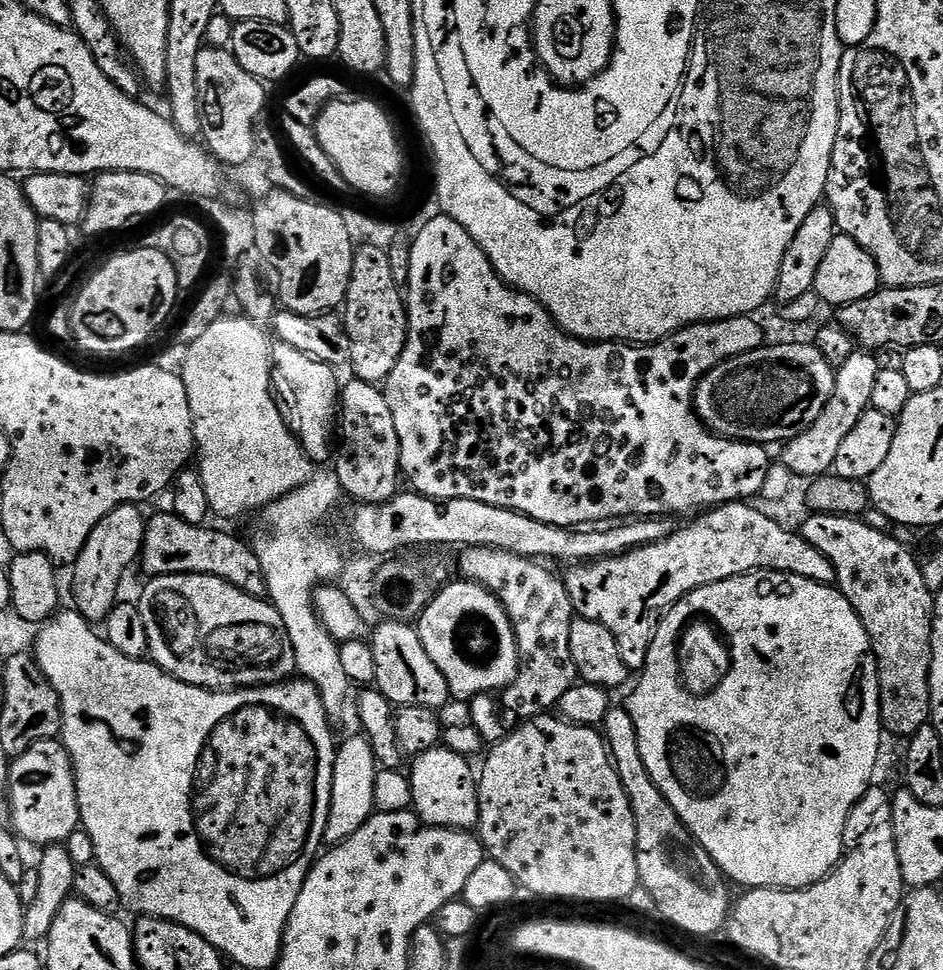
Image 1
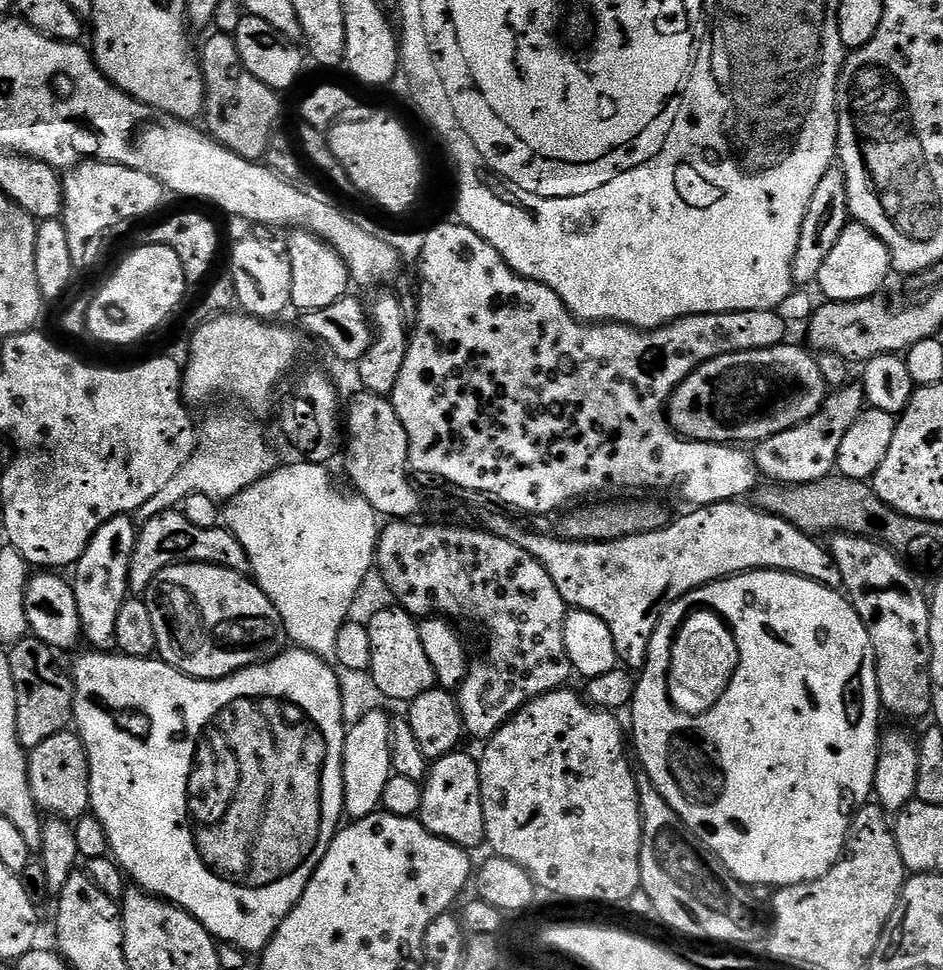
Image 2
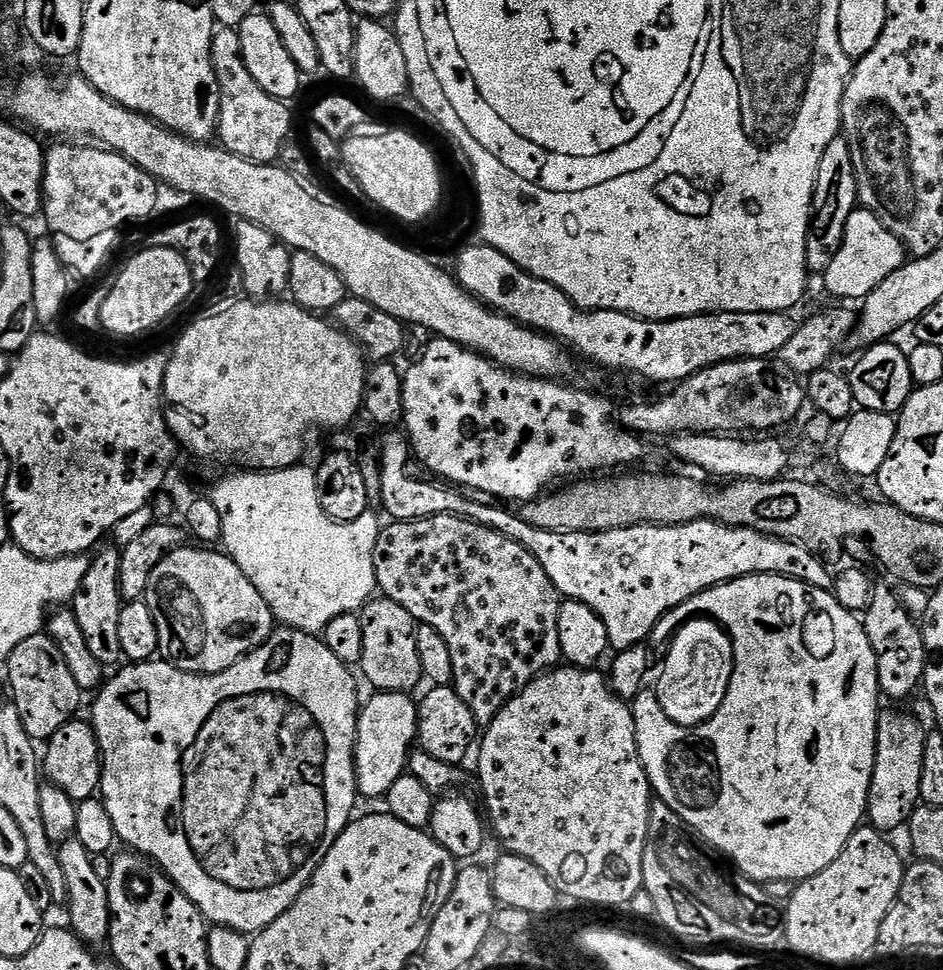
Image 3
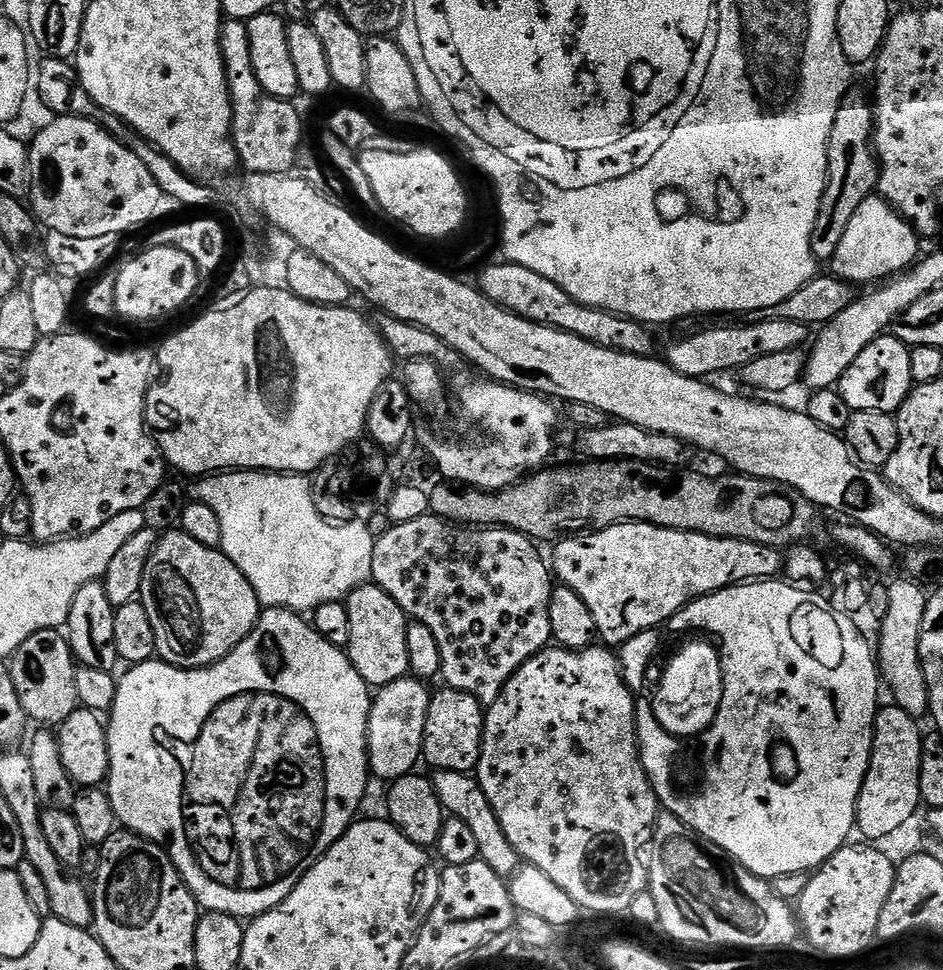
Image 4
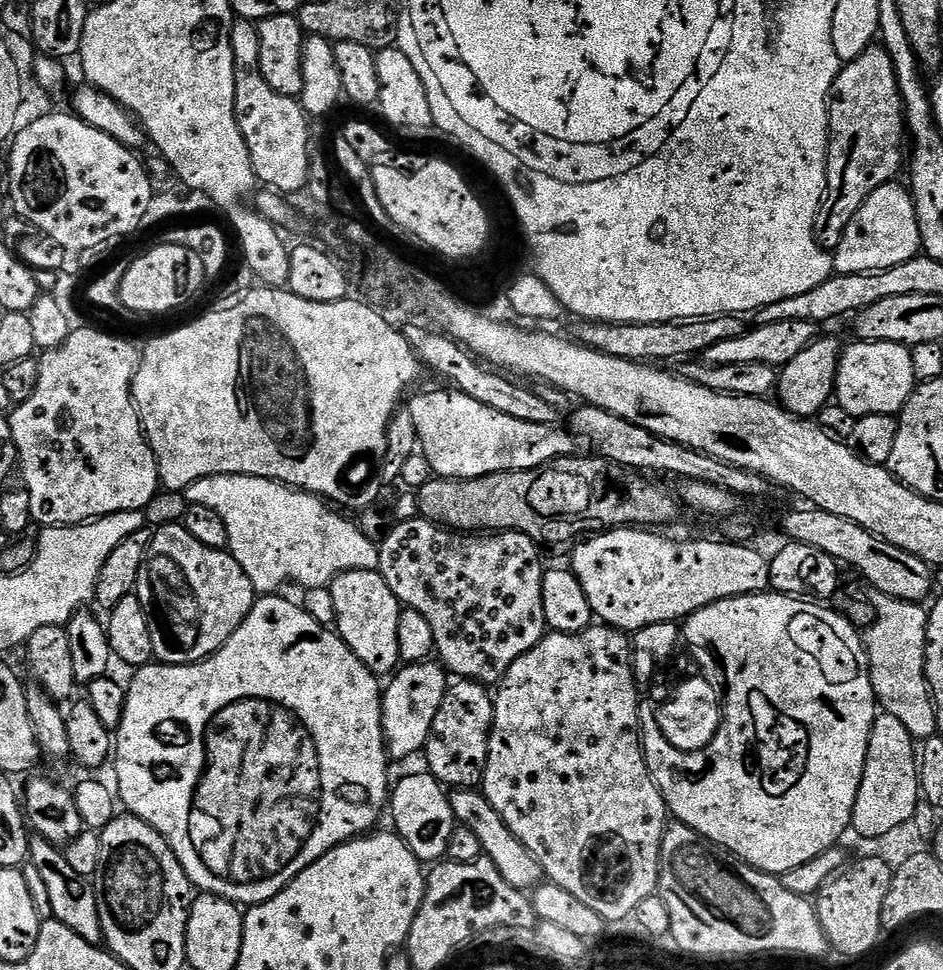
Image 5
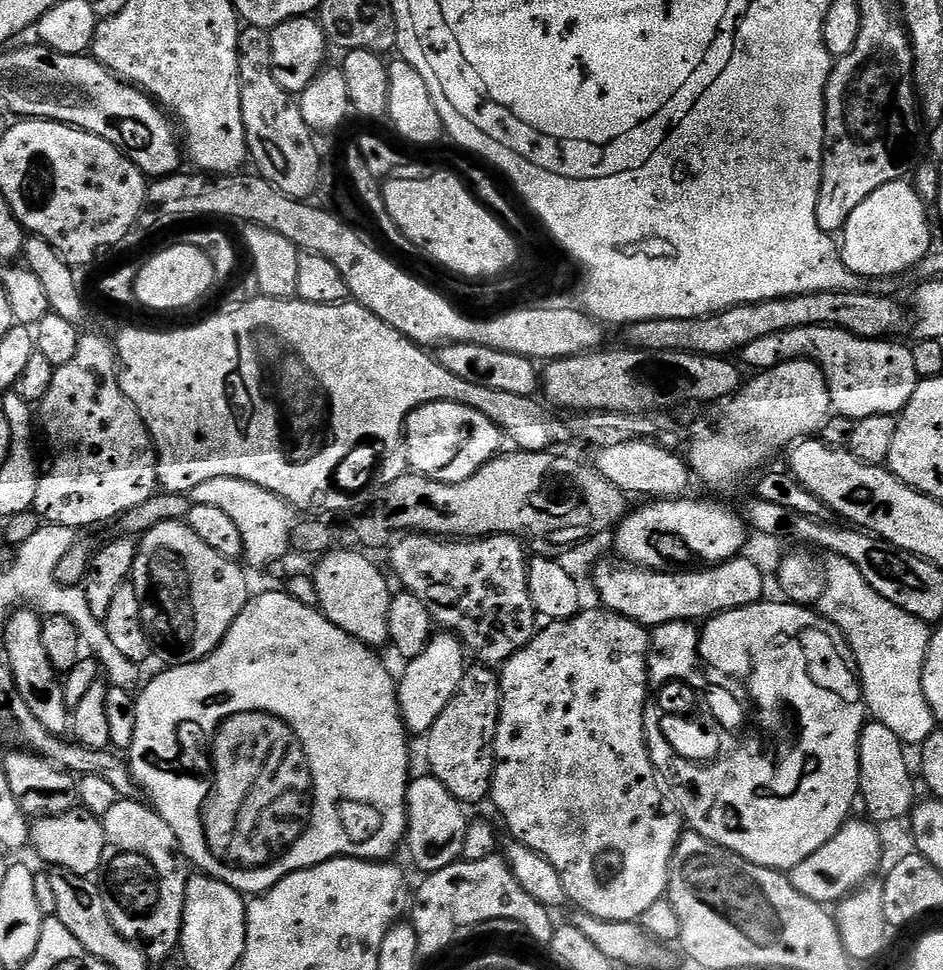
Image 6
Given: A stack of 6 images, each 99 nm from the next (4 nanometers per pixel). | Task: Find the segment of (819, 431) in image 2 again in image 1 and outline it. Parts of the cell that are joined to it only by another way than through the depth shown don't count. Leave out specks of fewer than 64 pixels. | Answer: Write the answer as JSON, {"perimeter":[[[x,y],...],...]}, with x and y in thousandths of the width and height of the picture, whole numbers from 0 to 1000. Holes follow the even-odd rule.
{"perimeter":[[[920,361],[903,362],[901,369],[897,369],[897,373],[885,380],[884,406],[880,406],[880,414],[876,414],[872,427],[867,427],[867,431],[854,445],[830,459],[829,477],[839,485],[841,492],[864,493],[885,484],[893,455],[900,449],[901,443],[906,443],[910,431],[914,431],[914,427],[925,420],[927,393],[931,391],[935,378],[934,372],[929,372],[925,367],[928,366]]]}

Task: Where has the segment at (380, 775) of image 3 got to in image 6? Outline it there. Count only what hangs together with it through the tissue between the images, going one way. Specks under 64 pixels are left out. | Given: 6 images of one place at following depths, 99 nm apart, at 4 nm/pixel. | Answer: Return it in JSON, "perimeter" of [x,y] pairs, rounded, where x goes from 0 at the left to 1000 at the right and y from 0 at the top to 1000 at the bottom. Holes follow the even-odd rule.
{"perimeter":[[[471,649],[459,655],[452,670],[448,670],[448,674],[443,674],[443,678],[434,680],[427,686],[428,694],[423,694],[422,697],[422,712],[424,735],[434,756],[453,757],[460,748],[460,744],[464,744],[464,736],[469,736],[469,732],[473,732],[477,720],[481,720],[492,698],[494,692],[492,675],[494,676],[494,669],[488,657]]]}

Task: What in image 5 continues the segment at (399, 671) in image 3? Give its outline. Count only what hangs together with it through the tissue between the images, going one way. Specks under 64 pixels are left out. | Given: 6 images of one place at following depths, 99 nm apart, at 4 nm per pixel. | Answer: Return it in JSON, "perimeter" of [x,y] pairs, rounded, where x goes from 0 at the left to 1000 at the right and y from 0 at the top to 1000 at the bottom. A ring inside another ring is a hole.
{"perimeter":[[[371,588],[353,596],[350,603],[356,634],[355,651],[367,662],[367,666],[382,679],[400,699],[411,699],[425,688],[422,674],[422,637],[426,630],[424,618],[409,604],[409,596],[401,588]]]}

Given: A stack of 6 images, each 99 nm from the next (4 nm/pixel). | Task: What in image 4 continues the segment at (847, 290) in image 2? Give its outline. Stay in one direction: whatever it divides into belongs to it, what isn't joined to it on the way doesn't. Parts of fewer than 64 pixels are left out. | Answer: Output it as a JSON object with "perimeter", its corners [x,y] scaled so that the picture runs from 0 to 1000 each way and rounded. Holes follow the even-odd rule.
{"perimeter":[[[923,201],[916,205],[914,212],[910,212],[910,216],[906,216],[906,225],[901,225],[897,241],[893,241],[893,251],[880,269],[881,284],[905,295],[925,295],[941,290],[971,271],[977,263],[976,251],[977,244],[967,232],[945,210],[941,210],[936,202]]]}

